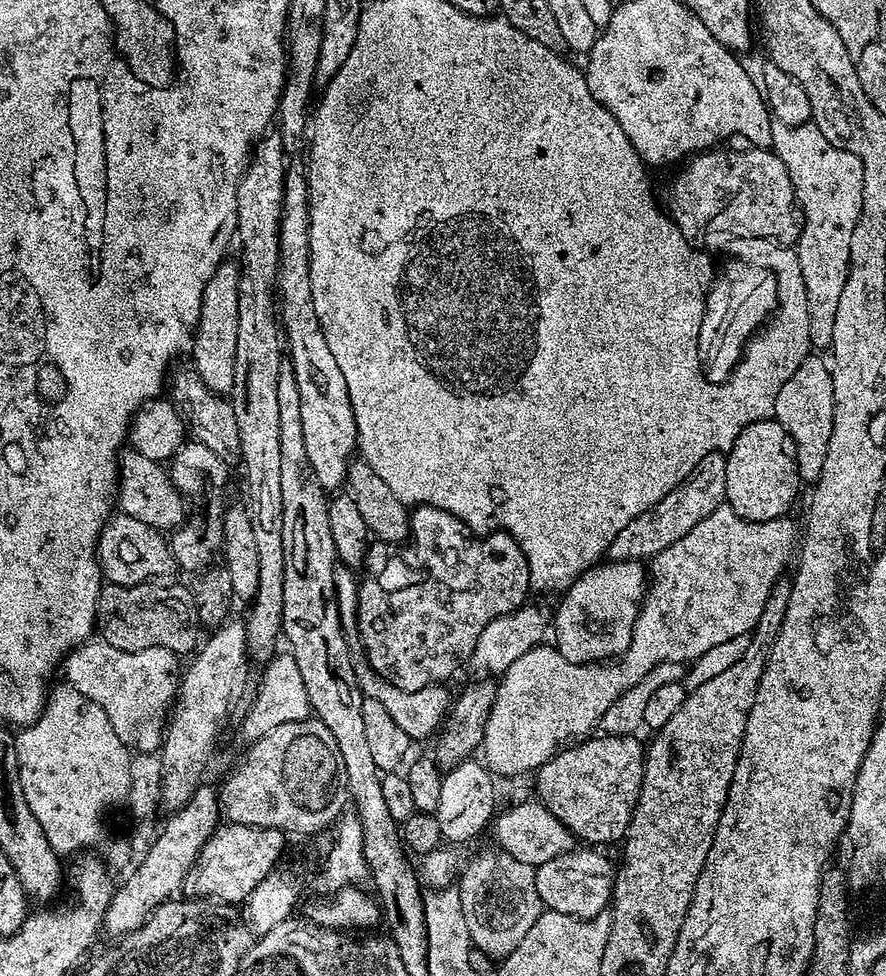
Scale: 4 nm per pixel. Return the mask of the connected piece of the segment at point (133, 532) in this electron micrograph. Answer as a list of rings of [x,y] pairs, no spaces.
[[[116,514],[104,525],[102,547],[98,552],[100,571],[109,584],[134,586],[159,581],[160,576],[168,576],[177,571],[176,560],[165,533],[150,525],[144,525],[137,518]]]

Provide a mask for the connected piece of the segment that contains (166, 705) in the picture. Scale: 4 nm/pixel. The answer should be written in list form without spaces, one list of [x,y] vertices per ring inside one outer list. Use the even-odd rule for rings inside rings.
[[[90,640],[65,659],[65,681],[100,706],[114,732],[129,748],[155,753],[163,743],[164,725],[178,693],[179,657],[165,647],[124,651],[101,640]]]

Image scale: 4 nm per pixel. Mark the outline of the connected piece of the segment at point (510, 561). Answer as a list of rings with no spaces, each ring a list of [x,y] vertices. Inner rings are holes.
[[[421,504],[419,506],[413,507],[410,512],[410,539],[403,546],[393,547],[391,550],[389,545],[383,542],[376,542],[369,547],[368,555],[364,557],[364,563],[362,568],[362,573],[364,572],[364,581],[360,584],[360,636],[364,639],[364,652],[368,655],[368,664],[373,668],[374,671],[377,672],[378,675],[384,679],[383,683],[385,685],[391,686],[398,691],[402,692],[417,692],[418,690],[422,690],[423,688],[430,688],[433,686],[443,685],[444,680],[448,680],[452,675],[455,674],[456,671],[460,668],[460,663],[462,665],[469,659],[472,651],[475,648],[475,644],[478,642],[479,635],[482,634],[482,630],[485,630],[486,626],[489,626],[492,619],[498,619],[498,617],[506,614],[510,614],[515,611],[521,605],[525,603],[526,597],[524,595],[527,592],[530,592],[530,585],[528,582],[528,574],[527,569],[528,563],[526,562],[526,558],[524,557],[524,551],[518,546],[518,542],[515,538],[512,537],[508,532],[490,532],[487,533],[483,538],[479,535],[471,532],[463,522],[461,522],[458,518],[454,518],[454,514],[450,514],[446,510],[442,510],[441,508],[435,508],[434,506],[430,506],[429,504]]]

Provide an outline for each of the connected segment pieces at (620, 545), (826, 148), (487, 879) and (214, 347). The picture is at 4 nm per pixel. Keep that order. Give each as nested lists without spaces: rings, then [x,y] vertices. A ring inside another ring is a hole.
[[[713,454],[702,458],[698,466],[681,482],[662,498],[662,502],[655,504],[646,514],[638,514],[634,522],[618,533],[618,538],[610,542],[606,556],[608,560],[639,560],[648,562],[655,558],[666,546],[678,542],[682,534],[690,534],[706,514],[713,512],[719,504],[726,500],[726,459],[723,455]]]
[[[813,122],[786,126],[772,124],[771,151],[786,166],[802,217],[800,236],[795,242],[796,261],[806,286],[806,314],[810,322],[808,339],[811,347],[831,349],[834,314],[838,314],[838,298],[848,277],[850,238],[862,210],[864,161],[854,154],[832,146]]]
[[[488,852],[485,856],[474,857],[461,878],[459,875],[458,889],[473,945],[488,956],[505,958],[537,922],[542,905],[536,885],[536,868],[507,854],[499,855]]]
[[[222,264],[211,276],[210,282],[206,284],[206,290],[203,291],[199,322],[190,349],[190,357],[192,356],[196,372],[201,378],[199,381],[205,387],[220,394],[229,393],[233,382],[237,350],[238,293],[239,271],[235,267]]]

